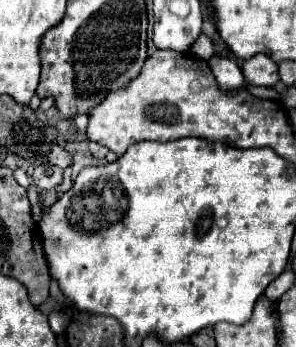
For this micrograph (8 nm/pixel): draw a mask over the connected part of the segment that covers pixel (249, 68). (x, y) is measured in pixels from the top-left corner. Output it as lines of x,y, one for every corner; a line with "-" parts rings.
258,53
244,61
242,73
248,83
272,87
278,81
278,65
264,53

